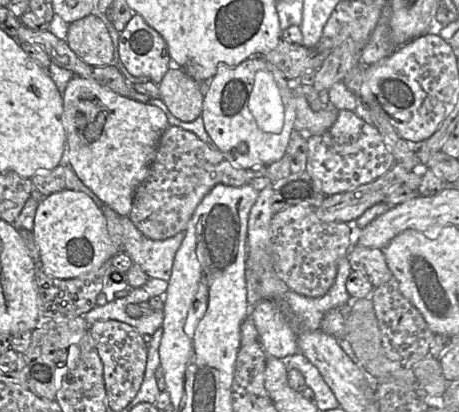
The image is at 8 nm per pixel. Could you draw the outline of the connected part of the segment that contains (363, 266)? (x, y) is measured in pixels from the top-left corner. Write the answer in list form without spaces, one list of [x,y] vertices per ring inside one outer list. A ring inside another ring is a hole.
[[[353,245],[348,258],[351,269],[363,273],[375,288],[393,278],[384,254],[379,248]]]

